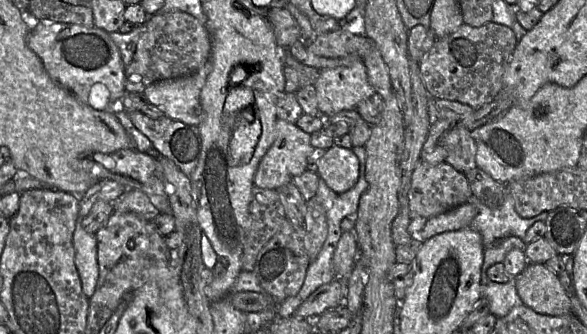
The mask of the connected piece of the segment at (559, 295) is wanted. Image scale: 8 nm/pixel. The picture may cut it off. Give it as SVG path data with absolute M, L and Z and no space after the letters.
M528 263L514 279L522 303L535 312L549 316L571 313L569 294L545 264Z

